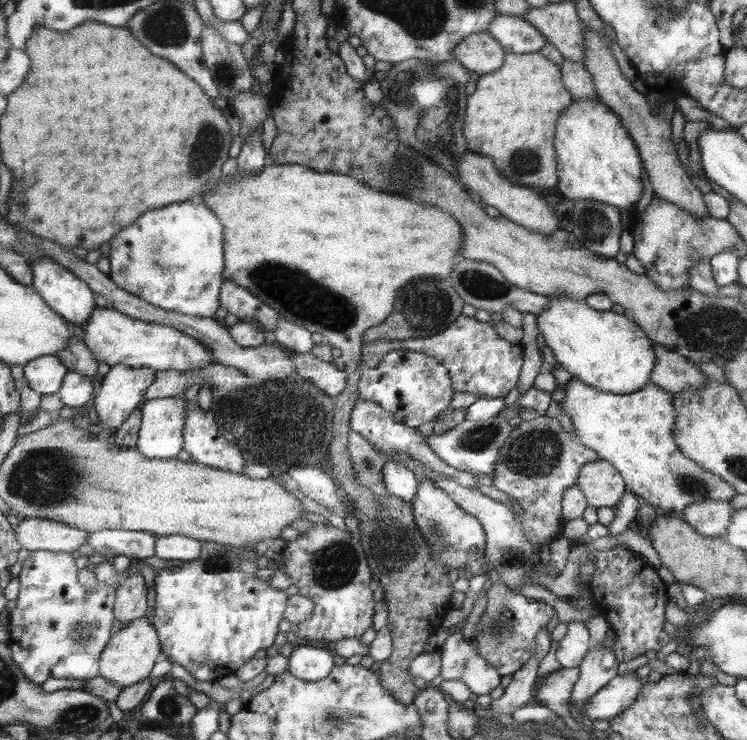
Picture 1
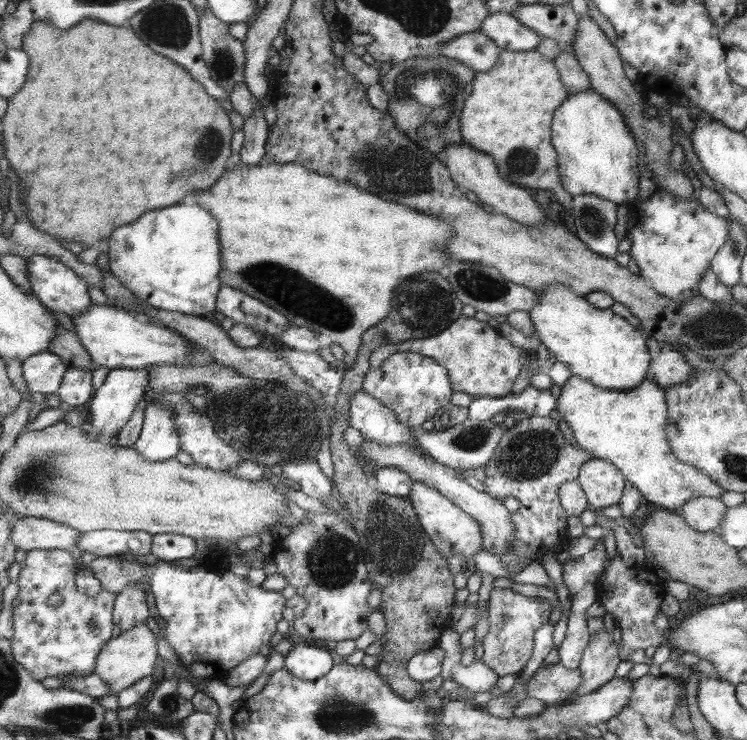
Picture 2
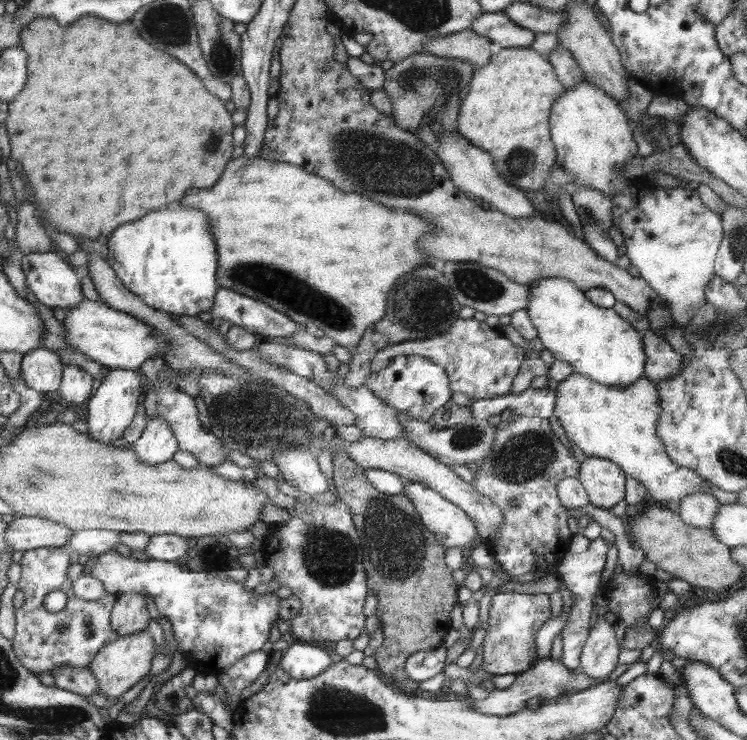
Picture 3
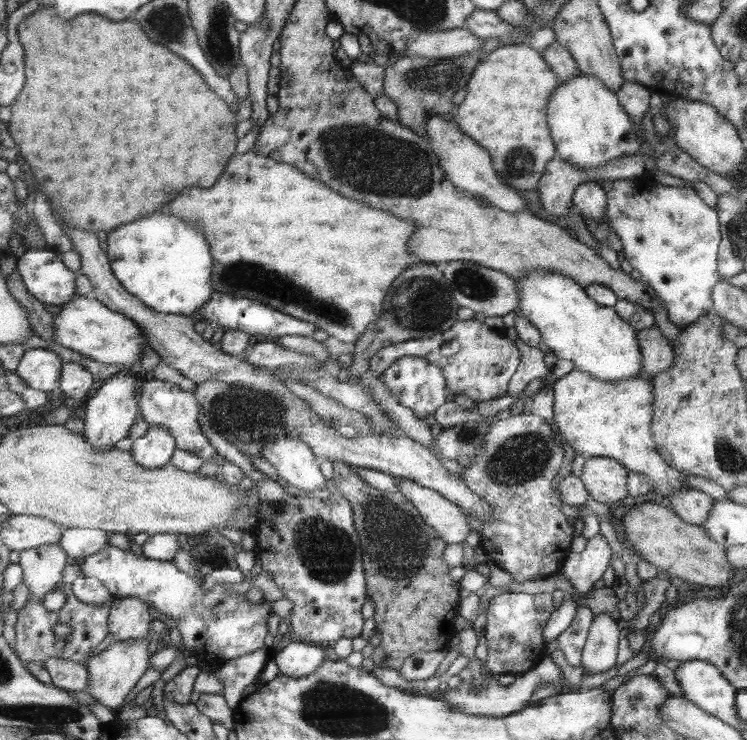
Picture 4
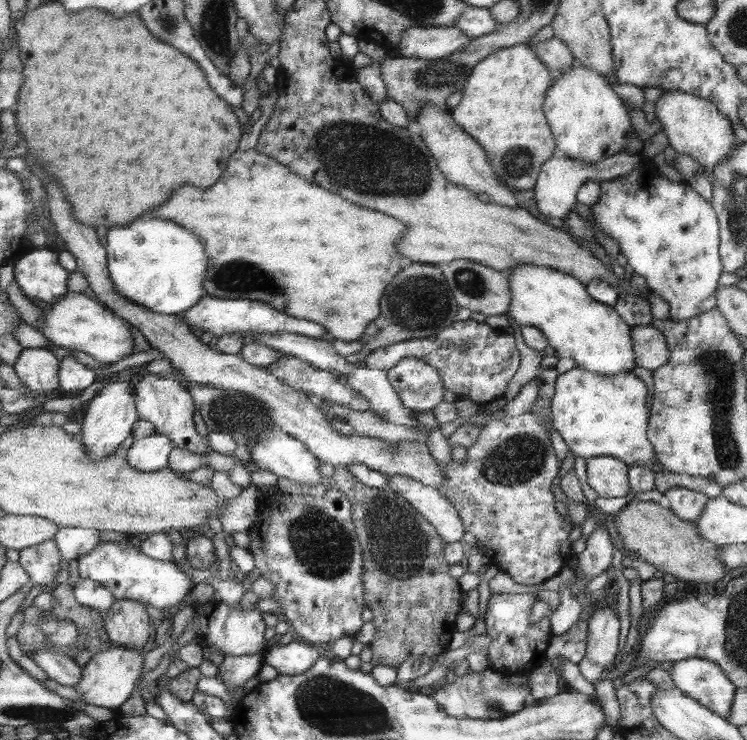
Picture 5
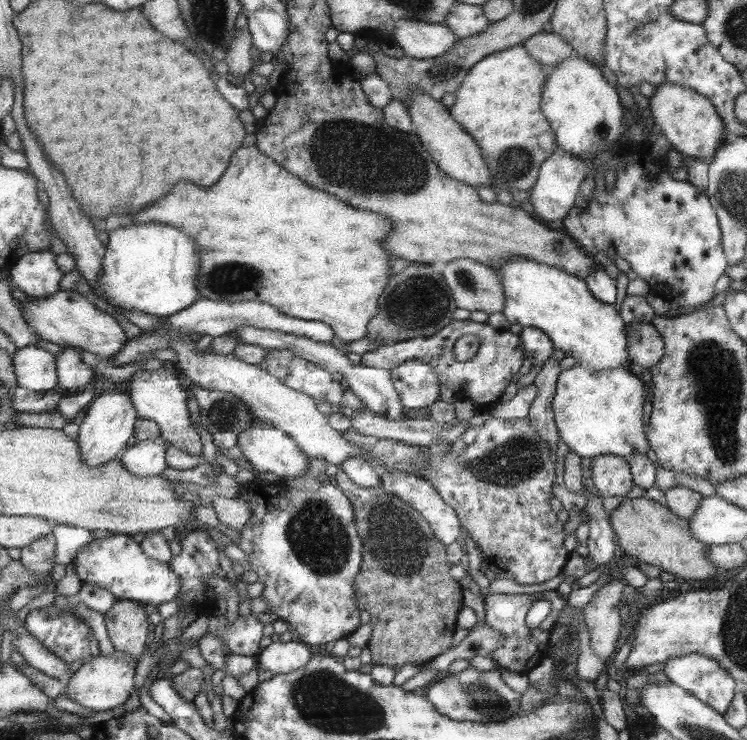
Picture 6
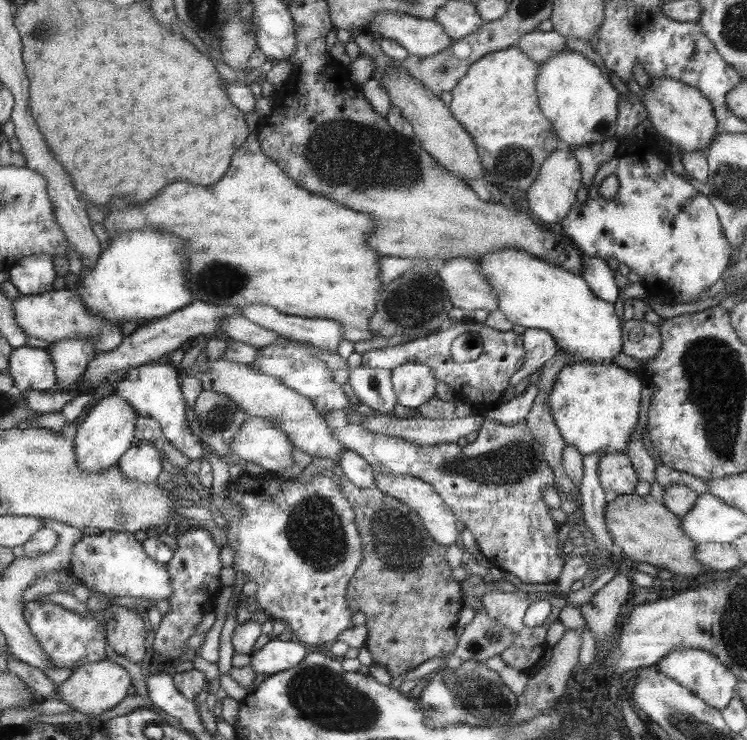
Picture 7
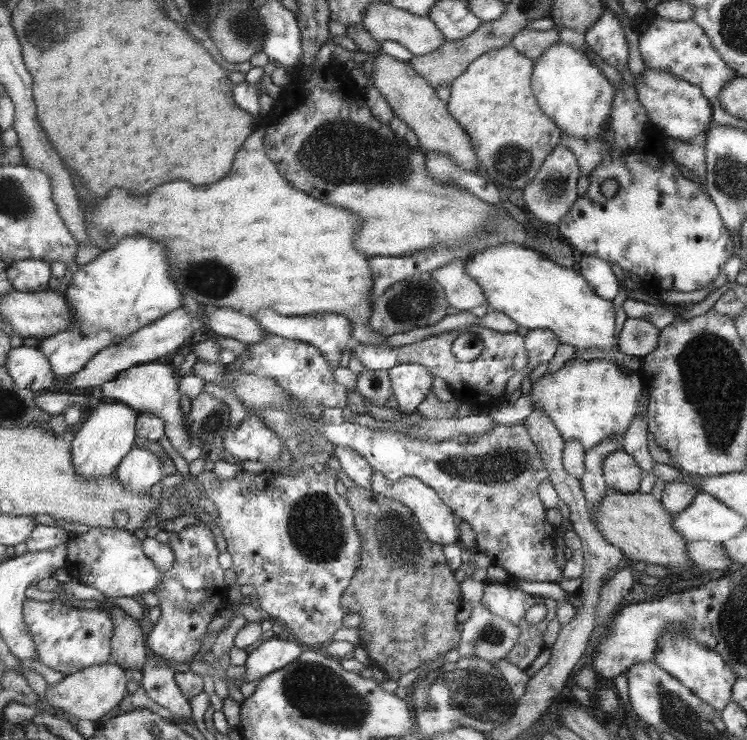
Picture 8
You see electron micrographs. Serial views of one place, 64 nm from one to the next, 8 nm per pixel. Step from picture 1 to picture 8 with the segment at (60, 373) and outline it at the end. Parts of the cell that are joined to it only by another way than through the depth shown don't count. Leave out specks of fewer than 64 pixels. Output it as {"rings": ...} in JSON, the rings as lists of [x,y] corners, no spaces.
{"rings":[[[39,346],[13,347],[5,366],[14,378],[15,386],[21,390],[46,392],[55,389],[58,376],[53,370],[51,361]]]}

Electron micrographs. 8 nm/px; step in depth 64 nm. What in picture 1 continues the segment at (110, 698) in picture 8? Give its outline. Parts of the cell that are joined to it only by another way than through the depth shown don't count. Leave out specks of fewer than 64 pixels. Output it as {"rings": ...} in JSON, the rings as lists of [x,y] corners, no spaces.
{"rings":[[[145,617],[135,619],[129,625],[120,627],[115,636],[110,638],[110,642],[107,642],[98,661],[99,676],[122,689],[137,684],[149,676],[159,652],[161,648],[155,636],[155,628],[149,626]]]}

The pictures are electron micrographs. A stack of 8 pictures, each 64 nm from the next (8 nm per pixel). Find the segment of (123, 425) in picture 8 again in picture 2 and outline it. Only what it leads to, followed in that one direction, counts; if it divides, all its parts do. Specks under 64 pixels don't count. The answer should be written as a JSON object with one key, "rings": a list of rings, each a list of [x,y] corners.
{"rings":[[[125,367],[111,369],[107,372],[102,384],[95,390],[94,397],[89,402],[89,414],[91,414],[91,426],[94,435],[103,440],[112,441],[127,424],[135,404],[146,394],[147,369],[131,370]]]}

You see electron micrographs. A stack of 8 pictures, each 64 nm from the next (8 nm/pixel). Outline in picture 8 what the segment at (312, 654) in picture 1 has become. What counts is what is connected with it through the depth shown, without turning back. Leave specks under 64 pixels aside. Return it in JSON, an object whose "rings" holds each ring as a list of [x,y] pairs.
{"rings":[[[273,636],[247,654],[247,658],[243,662],[245,668],[244,681],[229,680],[239,689],[241,684],[266,677],[287,667],[302,654],[304,649],[303,645],[292,638],[282,640],[278,639],[277,636]]]}

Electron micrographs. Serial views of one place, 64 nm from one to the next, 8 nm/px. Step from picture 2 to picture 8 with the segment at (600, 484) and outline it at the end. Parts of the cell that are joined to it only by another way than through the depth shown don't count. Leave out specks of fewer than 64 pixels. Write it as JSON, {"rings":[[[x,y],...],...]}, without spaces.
{"rings":[[[617,450],[603,459],[602,478],[608,492],[638,492],[641,471],[637,462],[626,451]]]}

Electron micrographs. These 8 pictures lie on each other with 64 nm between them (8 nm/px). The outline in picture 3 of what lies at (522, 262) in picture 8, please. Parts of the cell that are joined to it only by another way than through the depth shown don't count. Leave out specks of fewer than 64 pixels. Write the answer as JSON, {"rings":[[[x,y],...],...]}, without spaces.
{"rings":[[[543,278],[527,286],[529,298],[525,311],[532,326],[536,329],[536,338],[544,349],[549,350],[555,360],[568,362],[572,372],[588,376],[593,382],[605,386],[629,386],[645,373],[646,354],[643,353],[642,332],[635,331],[615,311],[603,307],[597,308],[594,303],[579,290],[574,283],[563,278]]]}

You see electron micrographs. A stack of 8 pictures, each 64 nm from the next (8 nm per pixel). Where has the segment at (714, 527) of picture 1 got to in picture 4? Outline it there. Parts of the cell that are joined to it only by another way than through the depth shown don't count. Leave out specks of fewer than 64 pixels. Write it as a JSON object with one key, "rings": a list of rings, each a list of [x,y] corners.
{"rings":[[[684,488],[675,494],[669,494],[666,497],[665,504],[683,522],[702,525],[707,520],[707,514],[710,514],[713,502],[714,499],[703,491]]]}

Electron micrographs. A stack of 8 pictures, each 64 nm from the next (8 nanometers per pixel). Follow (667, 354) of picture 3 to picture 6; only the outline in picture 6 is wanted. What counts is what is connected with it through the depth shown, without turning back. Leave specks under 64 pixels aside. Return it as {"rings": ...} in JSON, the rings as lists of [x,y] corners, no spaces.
{"rings":[[[631,322],[626,326],[627,357],[632,364],[649,369],[663,356],[663,340],[649,323]]]}

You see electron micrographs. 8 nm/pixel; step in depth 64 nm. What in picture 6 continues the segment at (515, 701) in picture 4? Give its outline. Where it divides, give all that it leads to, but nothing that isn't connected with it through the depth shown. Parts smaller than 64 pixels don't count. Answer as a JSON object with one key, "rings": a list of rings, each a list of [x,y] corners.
{"rings":[[[470,666],[456,674],[442,674],[428,685],[428,690],[424,694],[435,707],[436,712],[446,716],[448,720],[469,721],[483,724],[492,724],[493,722],[504,722],[516,714],[520,706],[520,694],[514,692],[504,684],[499,671],[479,670]]]}

